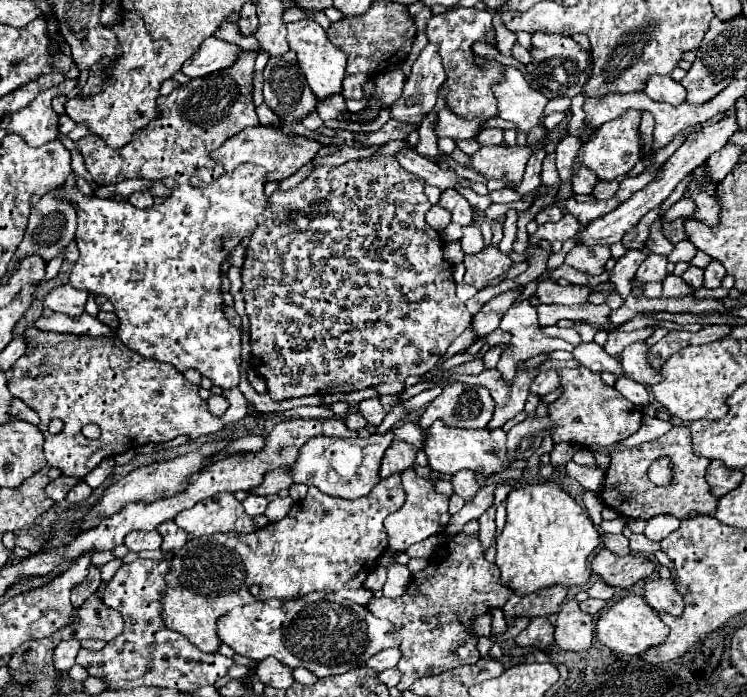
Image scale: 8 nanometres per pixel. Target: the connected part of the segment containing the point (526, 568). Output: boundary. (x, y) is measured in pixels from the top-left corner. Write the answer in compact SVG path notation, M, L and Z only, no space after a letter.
M547 480L517 486L507 496L507 522L497 538L495 564L501 570L501 580L521 594L531 594L553 584L585 586L591 576L587 558L599 542L599 532L587 510L561 484Z

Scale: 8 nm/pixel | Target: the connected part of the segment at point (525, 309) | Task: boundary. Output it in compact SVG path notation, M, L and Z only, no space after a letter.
M529 298L515 302L505 312L505 318L501 320L499 328L513 334L511 350L503 352L501 360L497 364L497 372L501 374L503 382L513 382L513 378L517 374L515 362L519 362L519 360L529 360L537 354L553 352L553 350L567 350L567 352L573 350L573 344L541 334L539 322L537 322L537 312Z

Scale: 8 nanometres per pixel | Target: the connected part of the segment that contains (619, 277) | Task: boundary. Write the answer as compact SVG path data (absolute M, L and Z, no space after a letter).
M643 244L643 248L631 248L627 250L615 264L613 268L613 276L611 282L615 282L615 292L619 292L623 298L627 298L627 294L631 292L629 280L635 276L639 264L649 256L647 246Z

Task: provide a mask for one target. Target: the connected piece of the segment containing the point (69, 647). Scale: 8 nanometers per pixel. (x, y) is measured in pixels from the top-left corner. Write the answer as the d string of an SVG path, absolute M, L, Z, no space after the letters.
M65 640L65 642L61 642L53 650L53 666L57 666L57 670L69 670L75 664L75 656L77 656L79 648L81 648L79 640Z

